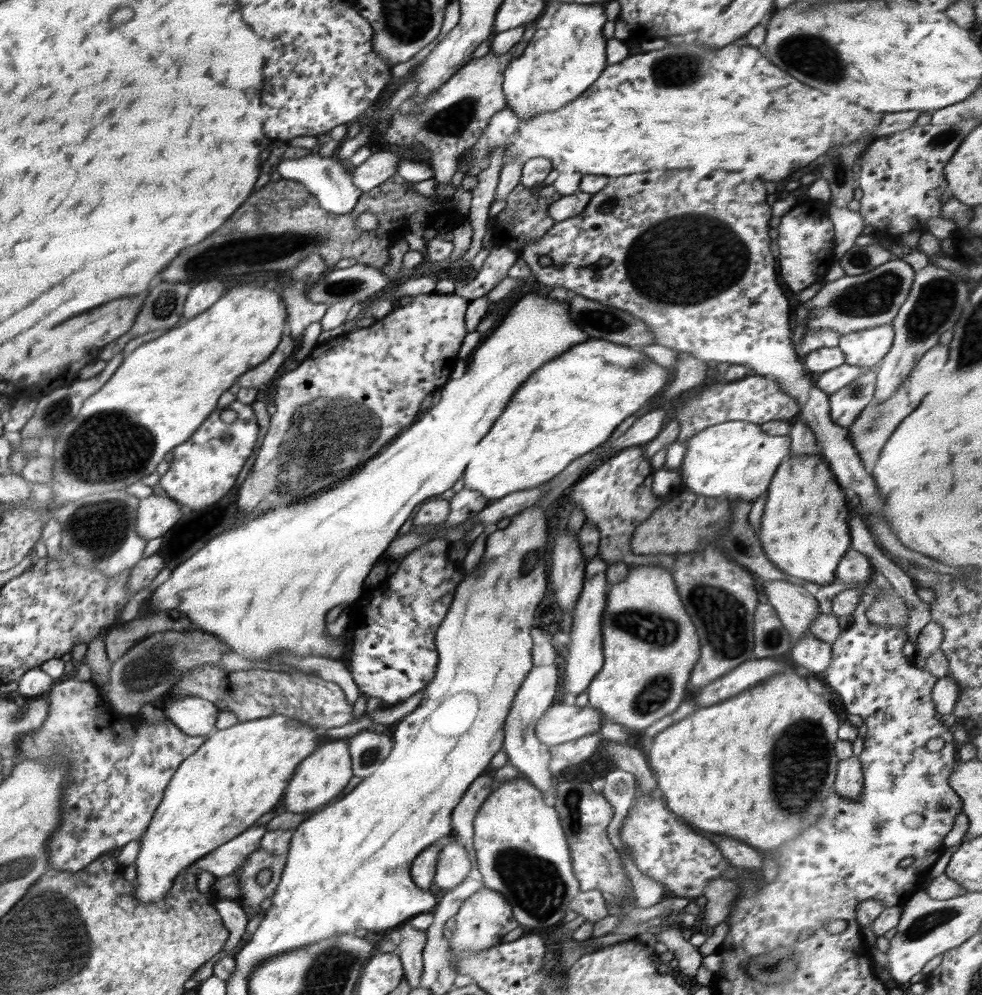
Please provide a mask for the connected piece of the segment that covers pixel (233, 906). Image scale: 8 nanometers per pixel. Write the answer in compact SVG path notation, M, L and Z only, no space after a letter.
M224 898L216 900L214 908L219 913L225 928L229 931L229 938L222 951L234 950L246 932L249 917L235 899Z

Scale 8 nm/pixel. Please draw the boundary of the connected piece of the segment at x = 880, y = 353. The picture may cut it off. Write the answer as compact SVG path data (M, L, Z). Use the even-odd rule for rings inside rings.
M891 324L870 327L858 332L843 334L839 340L846 364L875 368L894 342L894 327Z

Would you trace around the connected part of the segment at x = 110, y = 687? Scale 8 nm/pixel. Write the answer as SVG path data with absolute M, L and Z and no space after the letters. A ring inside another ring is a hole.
M201 629L192 632L168 630L151 634L112 663L106 687L108 705L117 711L120 718L138 713L138 717L146 723L162 724L167 717L157 703L162 700L164 693L194 667L202 667L206 663L222 667L223 654L231 652L230 646Z

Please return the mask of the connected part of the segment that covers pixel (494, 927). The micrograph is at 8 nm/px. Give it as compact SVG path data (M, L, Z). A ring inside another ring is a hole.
M482 888L474 892L470 898L466 898L454 920L456 920L456 928L452 930L452 936L447 940L452 954L458 954L462 950L480 952L499 946L503 943L506 934L519 927L519 923L514 919L512 907L506 903L506 898L490 888Z

